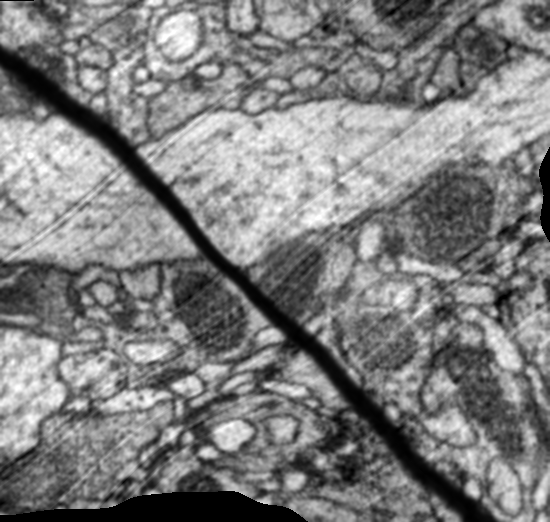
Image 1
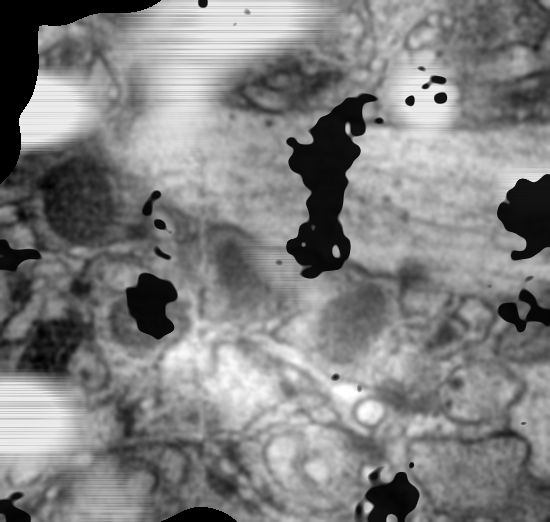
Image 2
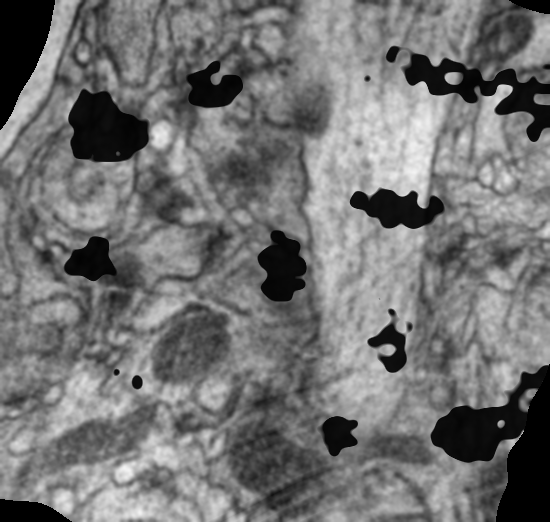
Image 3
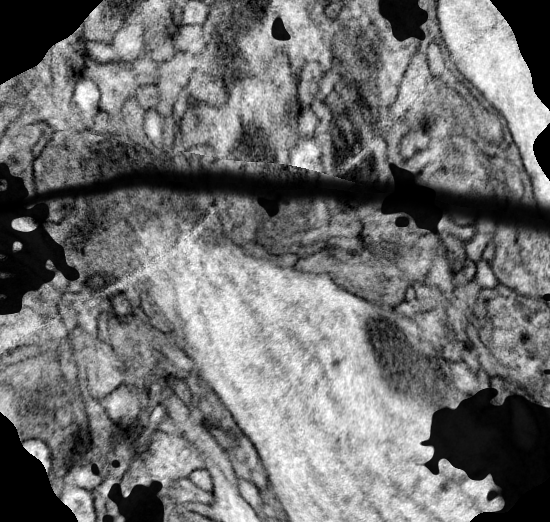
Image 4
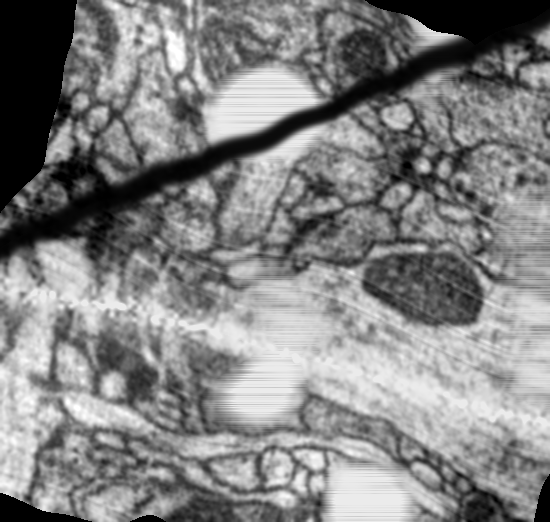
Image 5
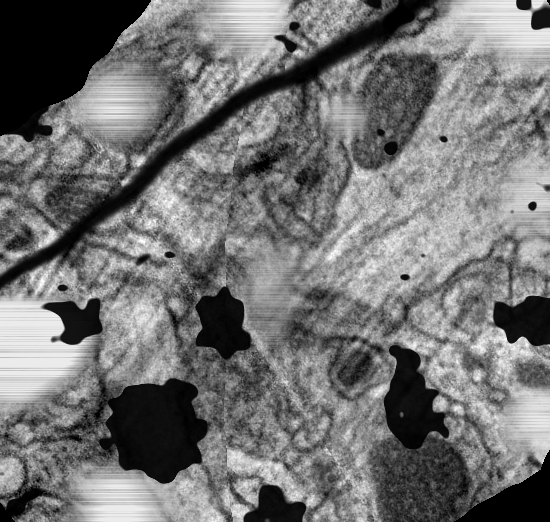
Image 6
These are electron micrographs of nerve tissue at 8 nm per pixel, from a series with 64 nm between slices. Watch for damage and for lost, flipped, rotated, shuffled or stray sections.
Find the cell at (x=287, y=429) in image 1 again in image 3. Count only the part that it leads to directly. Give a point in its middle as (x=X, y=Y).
(x=98, y=210)

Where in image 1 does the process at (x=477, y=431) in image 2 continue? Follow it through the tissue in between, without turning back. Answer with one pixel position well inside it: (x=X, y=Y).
(x=80, y=405)

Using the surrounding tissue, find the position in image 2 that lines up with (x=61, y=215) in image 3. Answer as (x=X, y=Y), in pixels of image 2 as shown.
(x=279, y=478)

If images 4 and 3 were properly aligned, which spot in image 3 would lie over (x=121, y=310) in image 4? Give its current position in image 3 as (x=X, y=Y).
(x=440, y=346)

